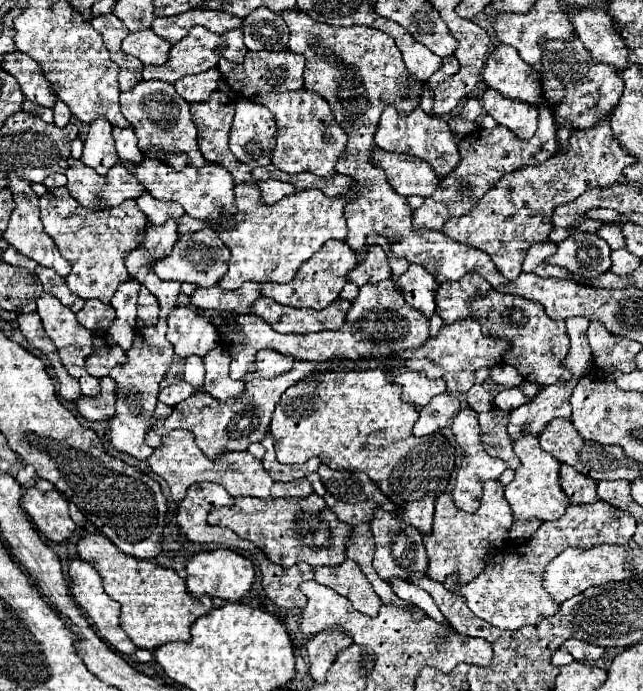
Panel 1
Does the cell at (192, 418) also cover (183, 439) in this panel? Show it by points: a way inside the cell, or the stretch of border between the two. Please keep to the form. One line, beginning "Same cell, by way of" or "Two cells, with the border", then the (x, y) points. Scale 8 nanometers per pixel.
Two cells, with the border (154, 449), (162, 446), (162, 437), (165, 437), (170, 431), (174, 429), (189, 429), (194, 434), (196, 445), (210, 459), (215, 459), (220, 455)

